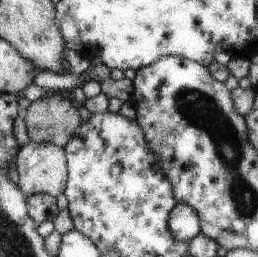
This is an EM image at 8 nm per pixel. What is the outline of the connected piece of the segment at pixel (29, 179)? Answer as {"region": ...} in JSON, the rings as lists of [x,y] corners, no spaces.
{"region":[[[29,142],[23,145],[16,168],[19,186],[27,196],[51,194],[57,198],[65,193],[69,163],[63,147],[49,142]]]}

